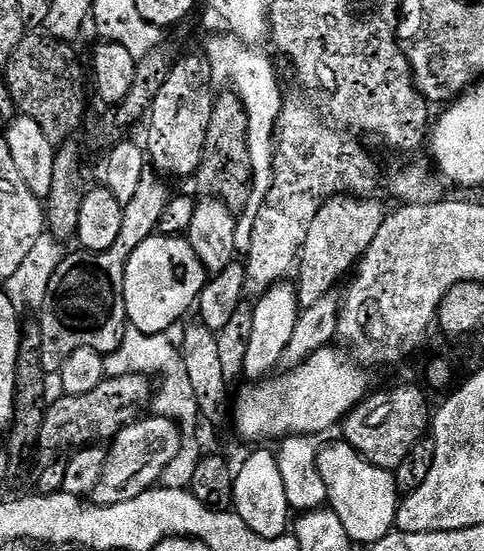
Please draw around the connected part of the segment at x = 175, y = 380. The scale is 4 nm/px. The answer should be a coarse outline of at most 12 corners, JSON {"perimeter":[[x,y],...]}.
{"perimeter":[[129,328],[103,360],[106,377],[160,378],[154,417],[183,439],[165,475],[189,484],[201,457],[197,396],[167,334]]}

